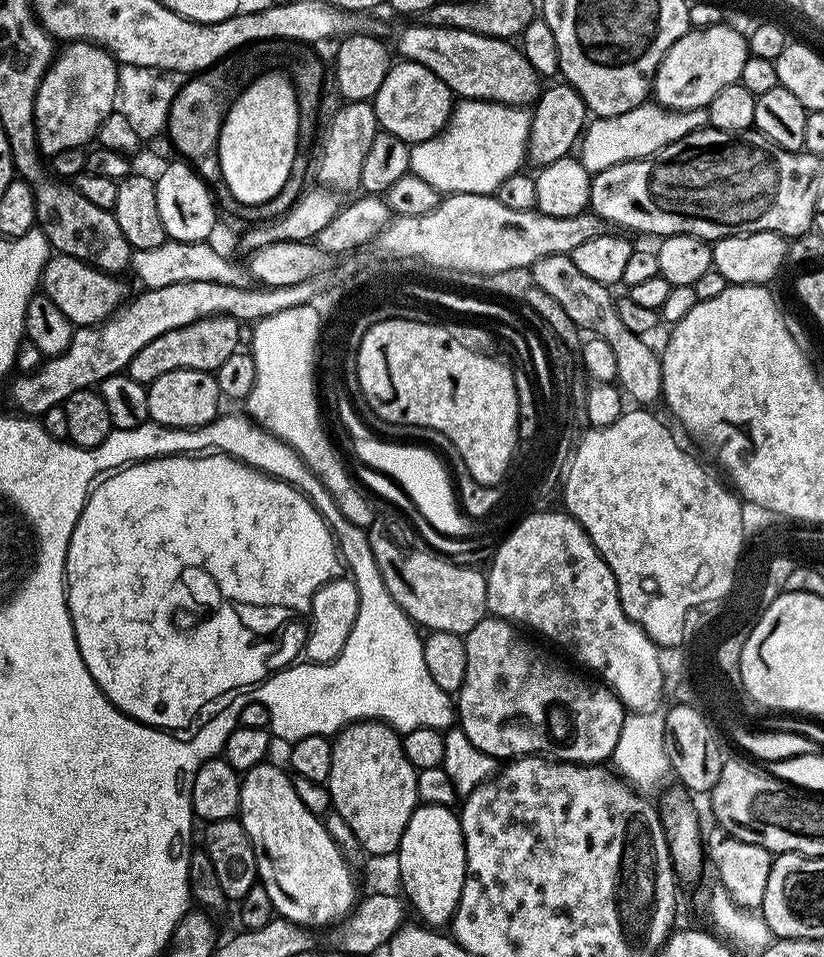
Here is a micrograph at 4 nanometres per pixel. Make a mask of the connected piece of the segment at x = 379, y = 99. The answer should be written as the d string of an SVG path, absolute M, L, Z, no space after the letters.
M396 62L386 74L386 82L382 82L374 97L374 107L379 127L383 131L414 145L420 140L429 140L431 136L438 135L447 126L448 117L452 115L454 107L454 97L446 82L430 74L426 66Z

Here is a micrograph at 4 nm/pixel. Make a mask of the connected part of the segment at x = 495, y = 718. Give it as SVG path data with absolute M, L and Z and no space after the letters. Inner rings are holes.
M491 614L485 615L478 626L471 628L464 636L466 678L454 700L458 727L464 731L466 738L470 738L470 742L474 742L474 746L478 746L478 750L497 758L548 754L556 744L554 756L557 760L603 765L611 757L614 746L618 746L618 734L622 734L622 722L626 715L624 705L603 683L583 680L567 672L527 638L517 625L498 620ZM552 712L556 712L556 736L548 729Z

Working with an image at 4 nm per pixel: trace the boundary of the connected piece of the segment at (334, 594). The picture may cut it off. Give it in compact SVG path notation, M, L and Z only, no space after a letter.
M341 562L336 573L325 577L320 585L309 595L306 618L303 622L306 631L303 632L301 643L300 663L307 667L325 667L338 658L342 646L346 646L346 637L355 629L355 620L358 619L358 586L354 586L354 576L348 564Z

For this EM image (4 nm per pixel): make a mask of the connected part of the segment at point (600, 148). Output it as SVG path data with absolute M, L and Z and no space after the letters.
M655 102L639 104L634 110L626 110L621 116L601 116L587 125L586 131L578 145L578 159L586 170L593 174L610 170L622 162L641 160L652 156L658 150L694 134L700 128L709 127L708 114L703 108L673 112L662 108Z

